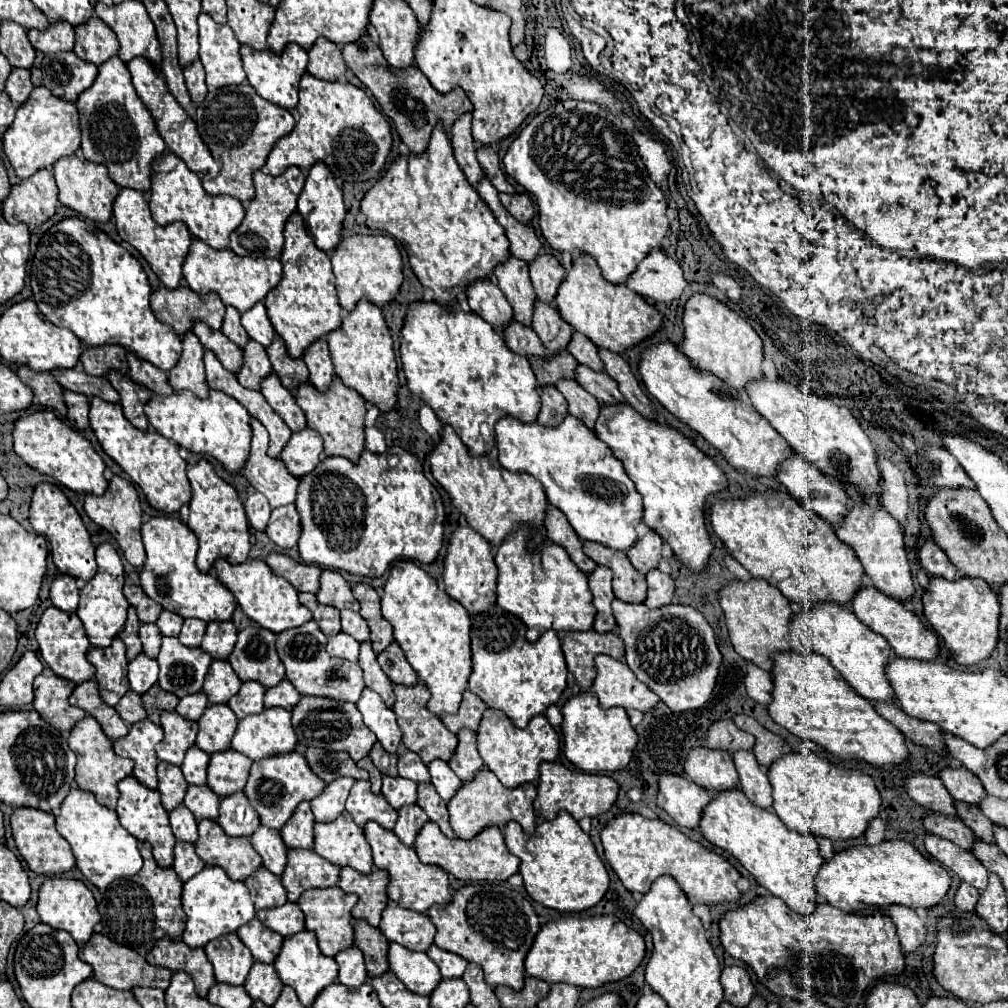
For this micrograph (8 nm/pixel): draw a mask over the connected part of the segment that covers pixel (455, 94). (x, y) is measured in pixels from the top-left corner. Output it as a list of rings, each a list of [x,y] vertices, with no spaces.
[[[369,32],[361,34],[359,40],[345,44],[343,58],[347,68],[353,70],[353,74],[373,92],[383,114],[393,122],[397,134],[413,154],[421,154],[421,150],[425,150],[429,142],[429,134],[437,124],[437,120],[441,120],[445,128],[449,128],[463,112],[471,110],[471,102],[467,100],[467,94],[461,88],[441,94],[431,86],[431,82],[425,78],[425,74],[421,74],[417,66],[407,66],[403,70],[395,70],[393,74],[381,52],[381,46],[373,42]]]

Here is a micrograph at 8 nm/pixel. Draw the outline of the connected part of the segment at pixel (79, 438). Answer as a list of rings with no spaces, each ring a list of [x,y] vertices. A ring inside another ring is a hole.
[[[35,410],[31,414],[21,416],[13,428],[15,452],[29,464],[31,468],[53,476],[57,482],[75,492],[93,492],[103,494],[107,488],[107,480],[103,476],[105,464],[101,456],[95,452],[93,444],[75,428],[61,422],[53,410]]]

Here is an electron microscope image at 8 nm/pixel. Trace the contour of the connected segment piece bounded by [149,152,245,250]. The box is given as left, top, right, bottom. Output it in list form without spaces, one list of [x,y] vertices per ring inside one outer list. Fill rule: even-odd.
[[[163,152],[153,160],[153,178],[151,178],[151,194],[149,206],[155,222],[163,222],[161,226],[181,220],[187,224],[193,236],[207,242],[211,248],[229,248],[229,234],[241,224],[245,216],[243,204],[233,196],[211,196],[203,190],[199,176],[185,166],[185,162],[173,152]]]

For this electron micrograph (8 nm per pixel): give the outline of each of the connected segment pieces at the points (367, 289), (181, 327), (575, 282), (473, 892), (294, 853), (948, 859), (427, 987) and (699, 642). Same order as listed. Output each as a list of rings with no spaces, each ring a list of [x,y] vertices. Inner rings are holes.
[[[367,234],[343,236],[331,254],[331,264],[333,274],[337,278],[339,304],[345,310],[353,310],[361,298],[371,298],[371,302],[383,306],[397,296],[399,286],[403,282],[401,254],[391,236],[367,236]]]
[[[159,286],[151,294],[151,308],[161,322],[167,322],[177,334],[191,330],[193,320],[203,320],[211,328],[221,328],[225,306],[217,294],[197,294],[189,286],[179,286],[175,290]]]
[[[579,254],[573,260],[571,270],[557,290],[555,306],[561,318],[565,318],[565,322],[569,322],[581,334],[589,336],[595,346],[609,348],[617,354],[651,336],[661,326],[661,314],[625,284],[613,284],[605,280],[597,262],[589,254]]]
[[[503,882],[467,884],[453,894],[451,902],[431,906],[427,916],[437,928],[435,944],[439,948],[459,954],[469,962],[477,962],[489,986],[495,988],[503,984],[521,990],[525,978],[523,960],[539,932],[539,918],[523,894]]]
[[[291,848],[287,852],[287,866],[281,878],[287,888],[287,898],[297,902],[297,898],[309,888],[335,886],[339,880],[339,866],[327,862],[315,850]]]
[[[937,834],[925,836],[925,848],[943,866],[953,870],[963,882],[969,882],[971,886],[979,890],[987,886],[987,870],[981,862],[977,862],[977,858],[969,850],[961,850],[957,844]]]
[[[391,942],[387,958],[391,972],[395,972],[397,978],[405,982],[405,986],[411,992],[429,996],[441,980],[441,972],[437,970],[437,964],[425,952],[407,950],[405,946]]]
[[[619,598],[611,606],[617,620],[617,634],[625,642],[625,662],[635,676],[673,712],[701,708],[713,692],[721,664],[715,632],[701,612],[683,604],[647,608],[645,604],[629,604]]]

